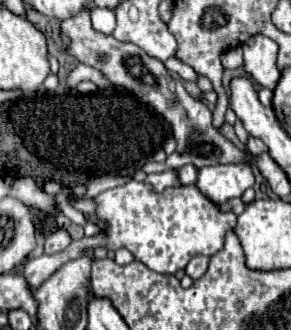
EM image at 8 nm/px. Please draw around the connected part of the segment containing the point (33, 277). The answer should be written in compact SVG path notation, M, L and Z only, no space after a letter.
M129 180L123 186L101 192L93 200L97 202L97 214L105 214L107 230L101 228L101 232L91 238L71 242L63 252L43 254L27 262L23 268L23 276L31 292L35 292L65 262L85 256L89 250L95 250L99 246L113 252L119 248L127 248L135 256L135 260L143 262L147 268L161 274L175 274L177 270L185 268L193 256L213 256L223 250L225 234L237 224L237 216L233 212L221 212L217 204L213 204L211 200L207 200L207 196L199 192L197 186L179 186L155 192L147 182Z

